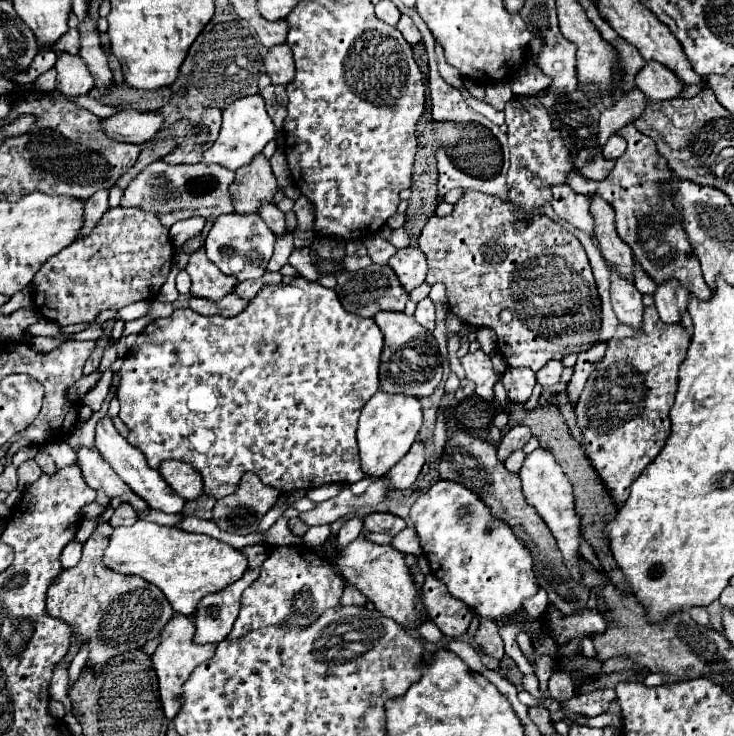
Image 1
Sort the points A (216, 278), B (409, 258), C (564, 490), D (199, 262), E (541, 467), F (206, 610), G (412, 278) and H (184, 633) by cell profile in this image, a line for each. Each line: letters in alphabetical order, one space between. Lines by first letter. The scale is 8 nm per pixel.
A D
B G
C E
F
H

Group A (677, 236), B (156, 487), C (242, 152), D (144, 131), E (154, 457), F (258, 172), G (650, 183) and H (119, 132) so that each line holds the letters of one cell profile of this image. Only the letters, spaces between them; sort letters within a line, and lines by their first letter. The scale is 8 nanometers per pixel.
A G
B
C
D H
E
F

